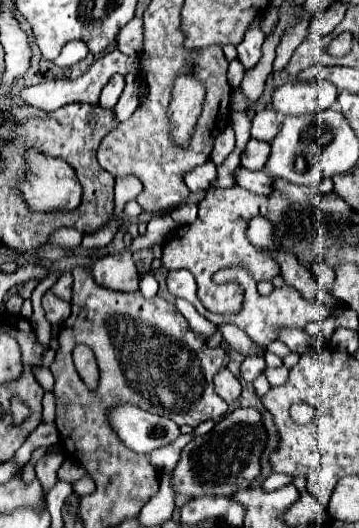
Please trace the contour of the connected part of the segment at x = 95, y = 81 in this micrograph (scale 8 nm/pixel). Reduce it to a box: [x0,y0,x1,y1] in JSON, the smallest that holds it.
[20,49,139,111]

